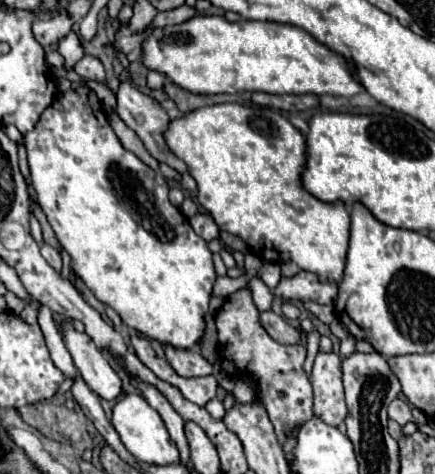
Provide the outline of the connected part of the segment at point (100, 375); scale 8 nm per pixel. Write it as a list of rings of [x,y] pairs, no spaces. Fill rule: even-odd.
[[[70,323],[62,325],[62,335],[86,385],[106,401],[114,401],[116,397],[120,397],[124,393],[122,381],[110,367],[106,357],[102,357],[102,351],[94,345],[94,341],[86,333],[76,333]]]

